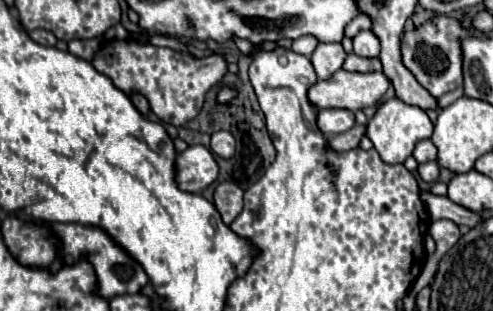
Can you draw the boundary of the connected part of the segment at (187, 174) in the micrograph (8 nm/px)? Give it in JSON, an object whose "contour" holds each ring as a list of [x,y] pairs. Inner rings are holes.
{"contour":[[[188,146],[176,158],[176,180],[180,190],[202,192],[218,178],[218,164],[212,152],[204,146]]]}

